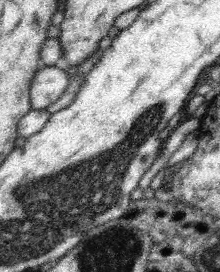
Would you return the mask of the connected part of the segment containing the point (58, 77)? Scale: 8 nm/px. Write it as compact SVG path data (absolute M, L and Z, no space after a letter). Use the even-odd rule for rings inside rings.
M55 66L37 68L29 84L29 106L33 110L46 110L64 92L69 84L66 70Z

